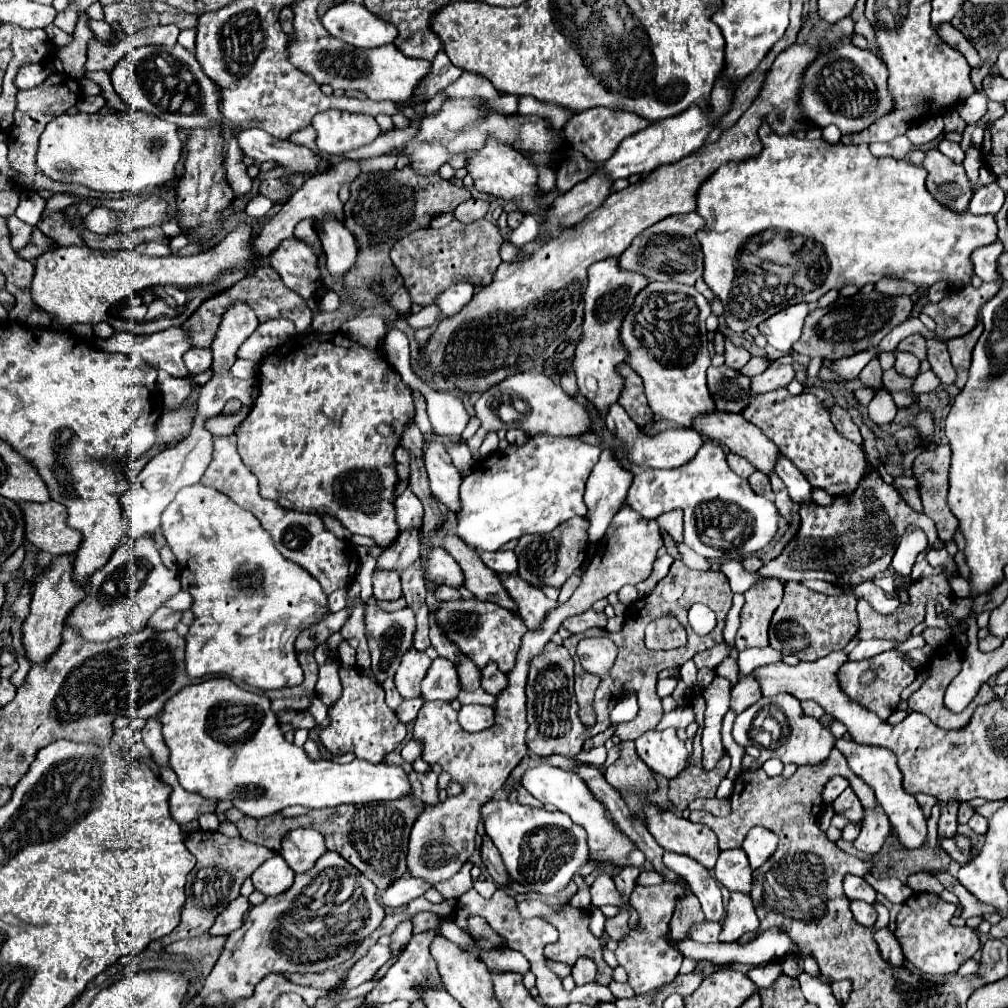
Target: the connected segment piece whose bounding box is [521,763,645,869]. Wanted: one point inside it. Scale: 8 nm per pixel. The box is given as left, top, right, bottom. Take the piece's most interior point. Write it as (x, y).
(565, 790)

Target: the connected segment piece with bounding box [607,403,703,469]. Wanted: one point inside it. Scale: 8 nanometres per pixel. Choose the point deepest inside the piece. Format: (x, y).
(671, 449)

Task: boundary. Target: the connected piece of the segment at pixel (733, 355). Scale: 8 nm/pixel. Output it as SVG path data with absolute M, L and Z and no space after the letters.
M725 336L725 363L731 369L741 369L743 365L747 365L747 361L751 359L751 353L743 347L735 347L733 343Z

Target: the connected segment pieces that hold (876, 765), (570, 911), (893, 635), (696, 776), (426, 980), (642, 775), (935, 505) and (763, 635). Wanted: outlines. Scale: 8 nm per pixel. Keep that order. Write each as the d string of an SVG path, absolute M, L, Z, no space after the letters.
M840 738L837 741L837 749L847 757L849 769L857 777L861 777L875 791L877 801L881 803L883 811L887 813L891 825L897 831L899 843L903 847L907 847L907 849L919 849L923 845L923 837L927 837L927 825L925 825L925 819L923 819L923 811L917 805L917 799L903 789L903 775L901 775L901 771L897 767L895 753L889 751L889 749L885 749L885 747L861 745L861 743L855 743L851 739L844 738Z
M525 899L525 901L519 903L519 913L521 913L521 917L539 917L543 921L549 921L559 931L559 941L545 947L545 953L547 953L547 957L551 961L559 961L559 963L565 963L565 965L573 967L579 957L589 957L589 959L593 959L597 963L597 983L599 985L609 985L613 981L613 969L603 959L603 947L607 945L609 935L603 933L603 937L597 939L591 933L591 929L589 929L589 911L577 909L577 907L569 905L569 903L559 905L559 909L555 909L553 905L547 905L543 901Z
M921 579L911 583L909 587L909 601L901 603L895 613L891 615L877 615L869 611L871 607L865 605L865 601L857 603L857 615L859 615L859 637L861 639L893 639L893 641L905 641L915 625L919 625L925 619L925 601L927 597L933 597L937 601L937 593L933 589L933 579Z
M697 731L693 739L693 753L689 767L677 777L677 781L669 783L669 799L679 809L685 811L687 805L701 797L715 797L715 791L721 779L727 775L731 765L730 756L724 755L713 771L701 769L701 731Z
M425 931L419 935L413 935L409 945L403 949L399 961L385 973L385 977L381 979L381 983L373 989L371 995L367 995L365 1001L369 1003L391 1003L397 999L415 1002L420 1000L419 989L423 987L439 987L443 989L443 981L441 975L437 971L437 963L429 953L429 945L433 943L433 937L437 935L437 931Z
M631 741L621 743L621 757L613 765L609 765L605 771L605 779L617 791L627 791L627 789L637 789L637 787L649 789L649 795L645 795L645 799L653 797L653 791L657 787L657 783L653 781L653 775L655 773L651 773L647 765L639 759L635 751L635 743Z
M939 443L935 451L923 451L913 463L925 515L929 515L935 521L939 539L943 541L953 541L953 533L957 529L957 519L947 505L949 465L951 447L947 443Z
M763 579L745 593L745 605L741 609L741 627L737 631L737 651L749 647L767 647L767 629L775 609L781 605L785 583L779 579Z

